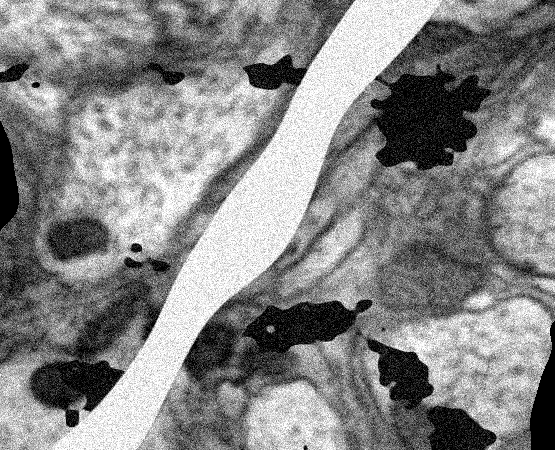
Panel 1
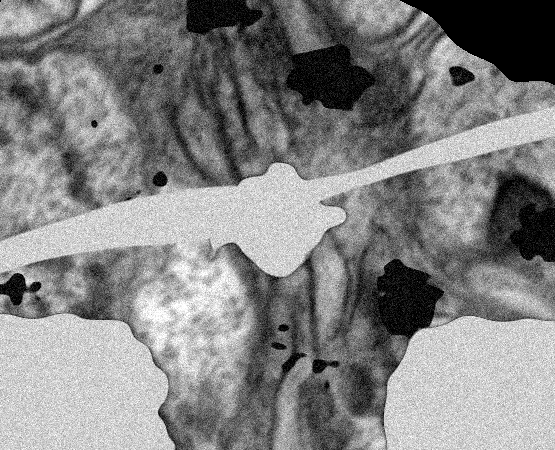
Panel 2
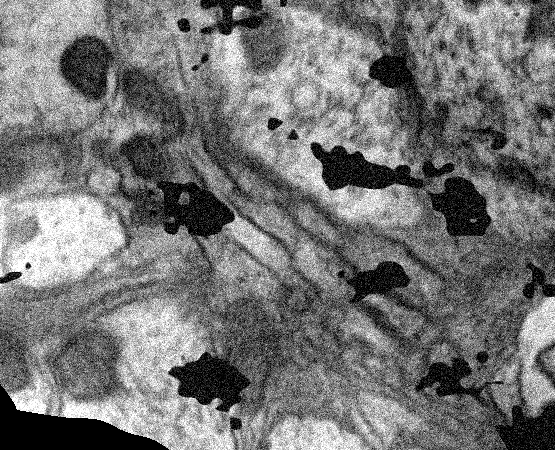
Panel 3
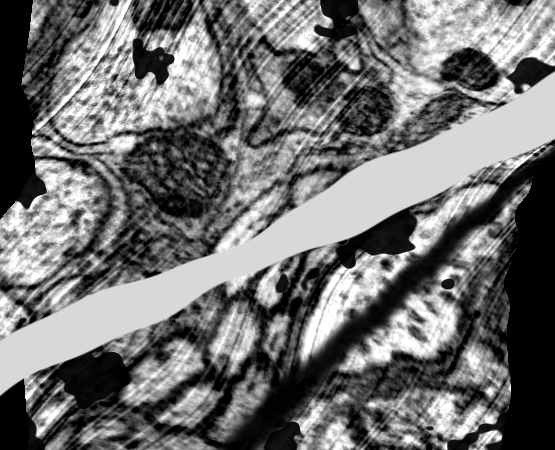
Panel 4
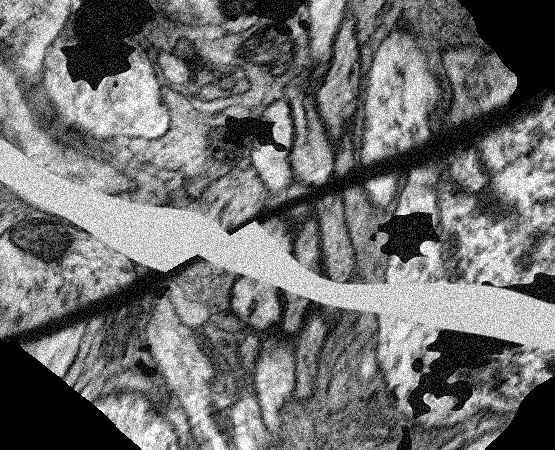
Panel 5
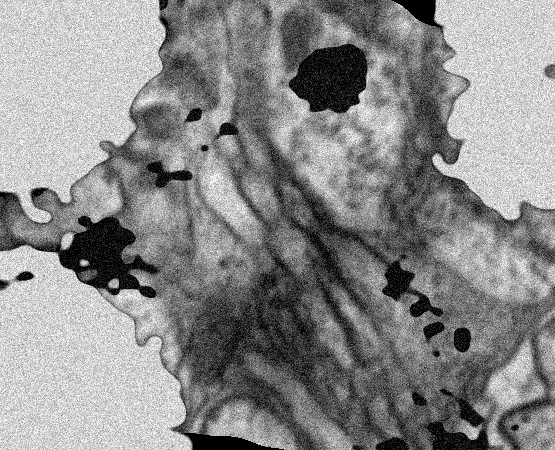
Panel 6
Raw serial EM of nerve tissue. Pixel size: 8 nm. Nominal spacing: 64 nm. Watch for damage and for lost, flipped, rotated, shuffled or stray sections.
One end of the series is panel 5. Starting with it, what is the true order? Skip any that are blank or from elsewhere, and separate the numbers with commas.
5, 2, 6, 3, 1, 4

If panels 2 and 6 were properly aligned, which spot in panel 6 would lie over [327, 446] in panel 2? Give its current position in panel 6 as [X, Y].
[178, 69]

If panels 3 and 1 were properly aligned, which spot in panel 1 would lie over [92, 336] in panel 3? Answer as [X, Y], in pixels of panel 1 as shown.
[399, 420]

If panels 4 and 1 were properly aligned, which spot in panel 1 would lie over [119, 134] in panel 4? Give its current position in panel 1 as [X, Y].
[480, 309]

